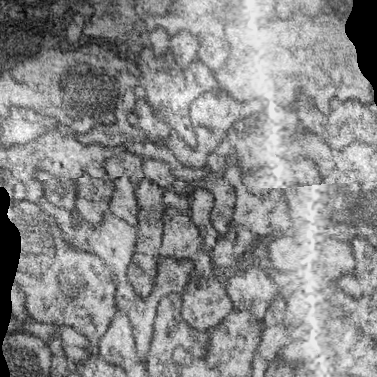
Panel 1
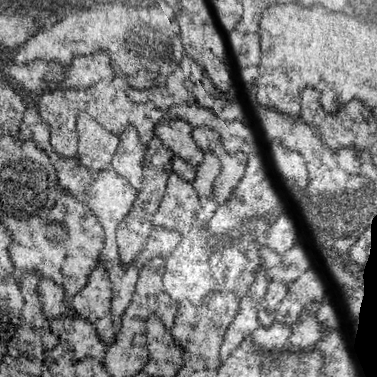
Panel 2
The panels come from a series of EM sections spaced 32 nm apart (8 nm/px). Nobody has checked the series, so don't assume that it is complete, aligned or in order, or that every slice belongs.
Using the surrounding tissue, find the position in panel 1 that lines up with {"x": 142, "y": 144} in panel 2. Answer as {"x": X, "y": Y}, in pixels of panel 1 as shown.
{"x": 135, "y": 184}

